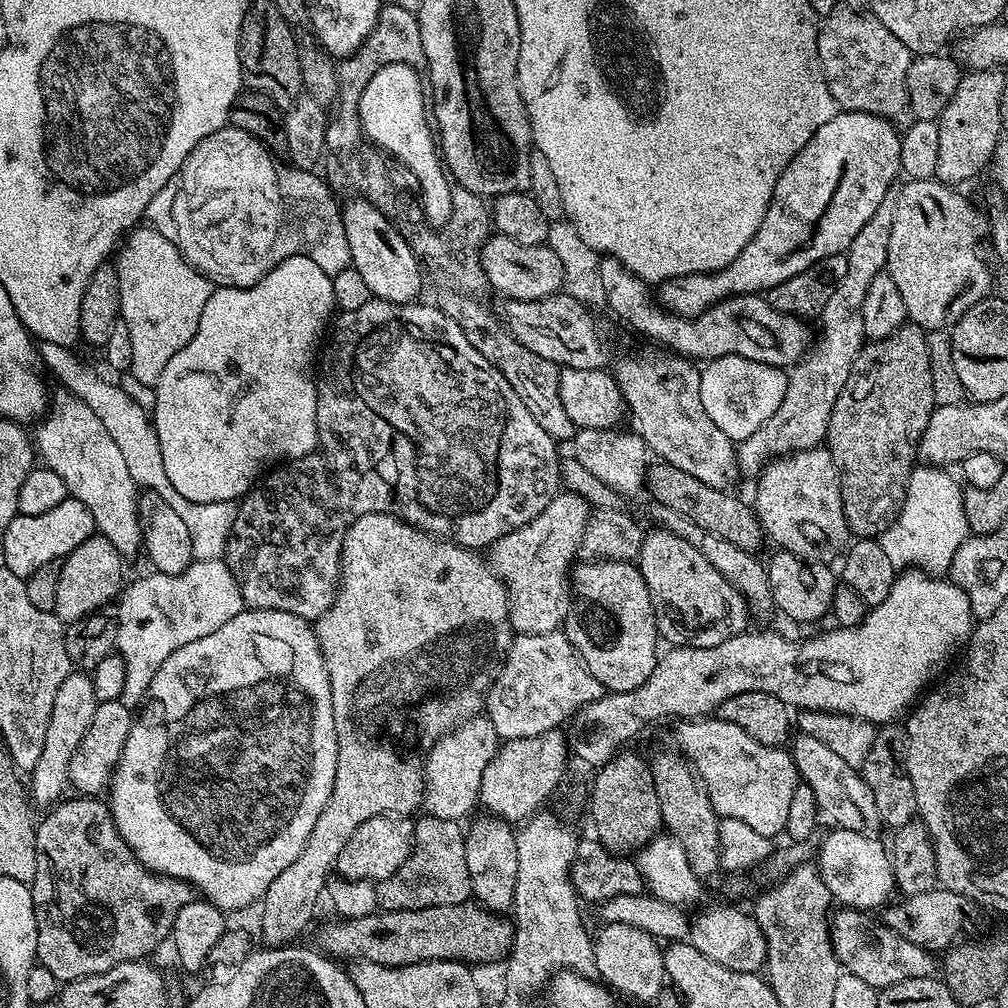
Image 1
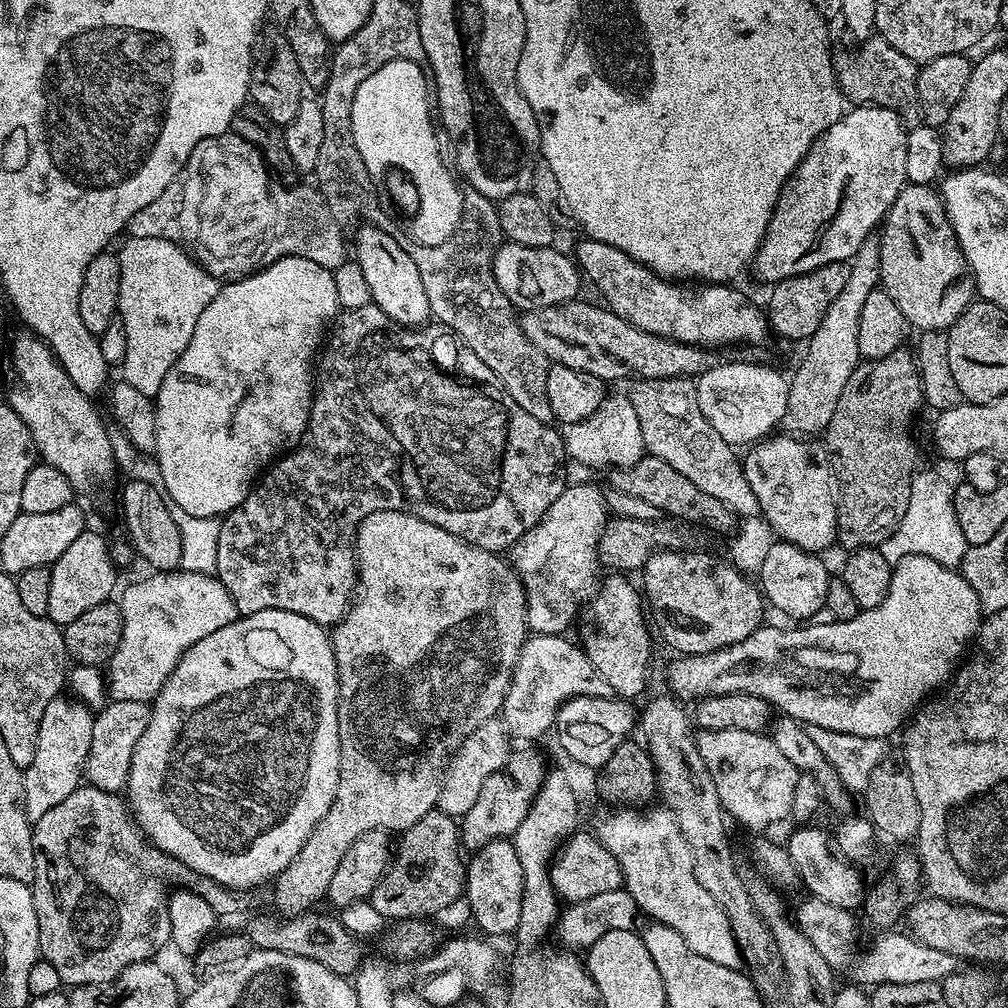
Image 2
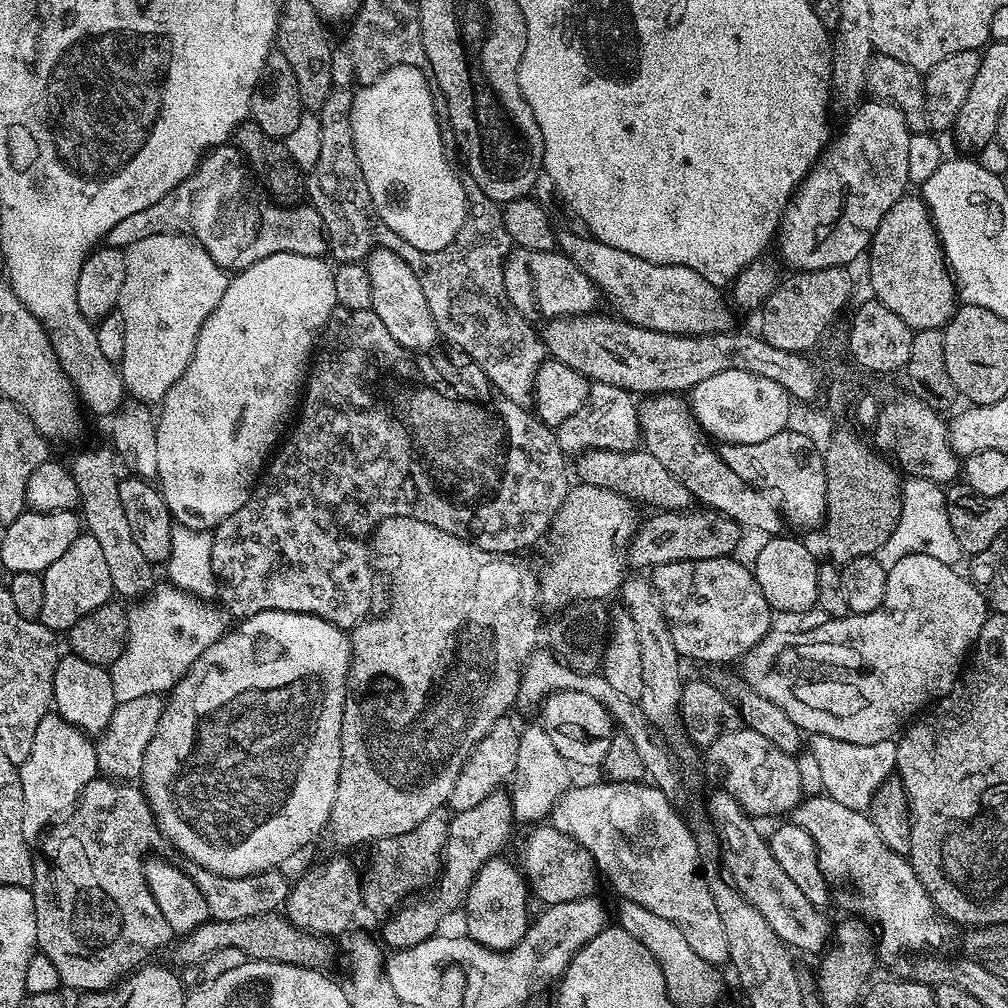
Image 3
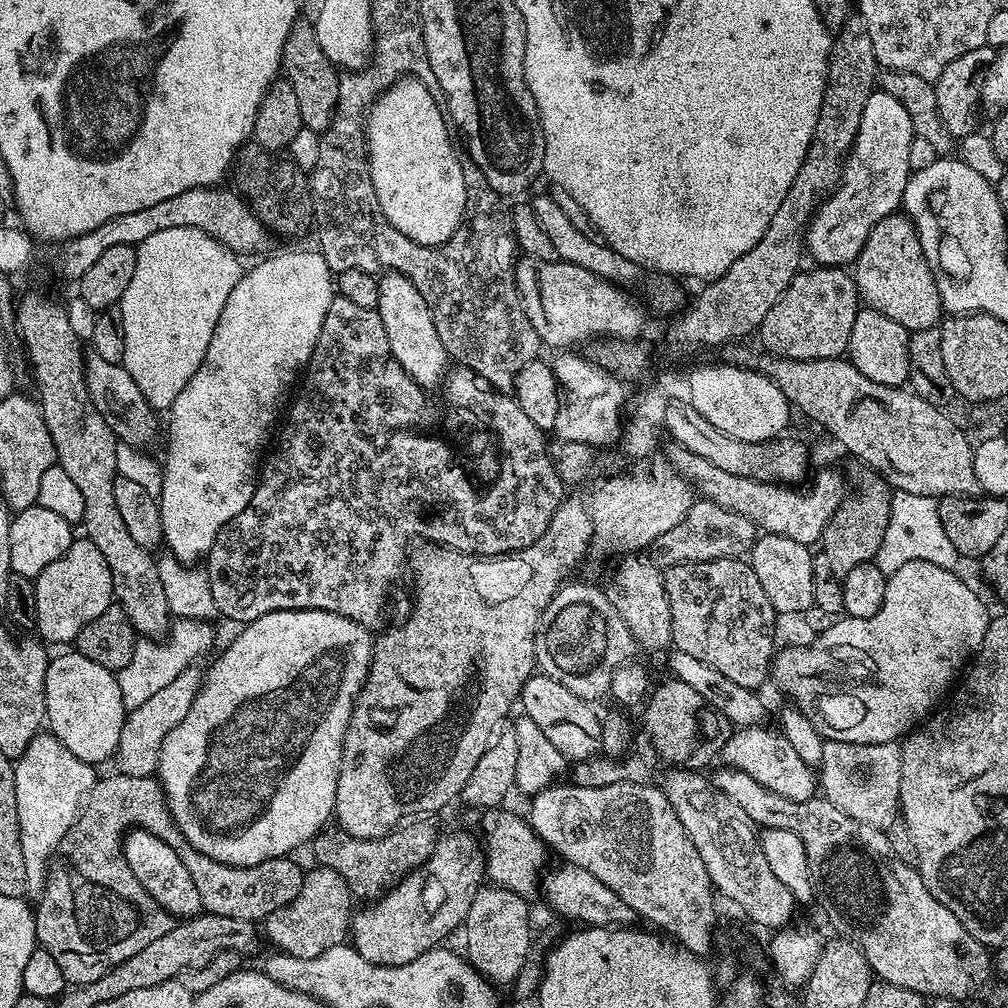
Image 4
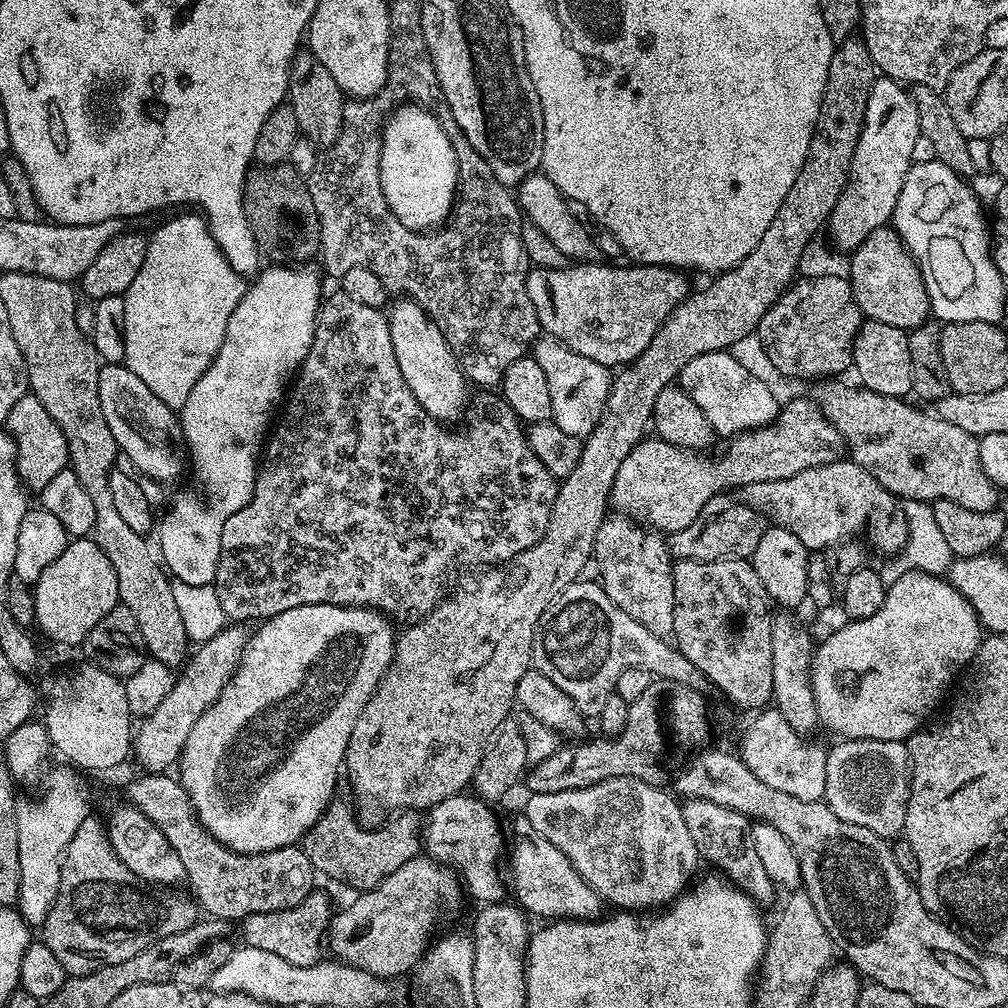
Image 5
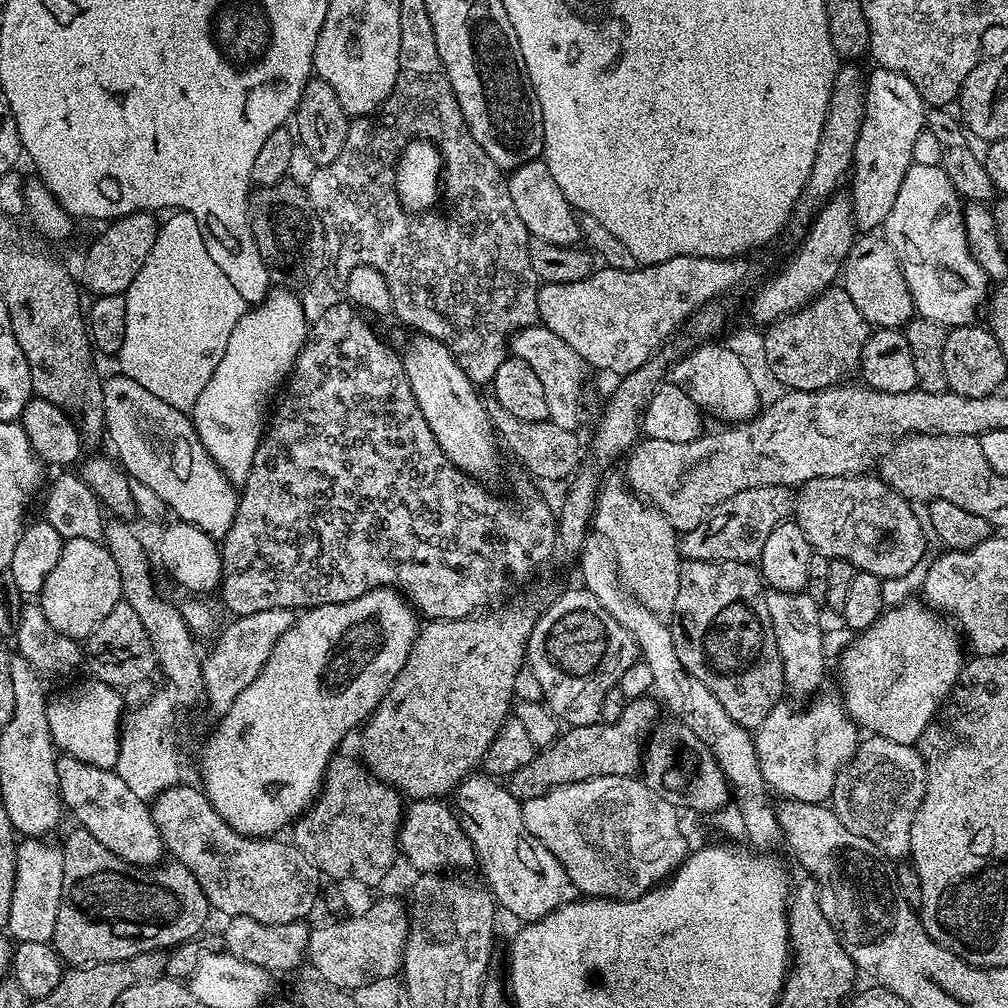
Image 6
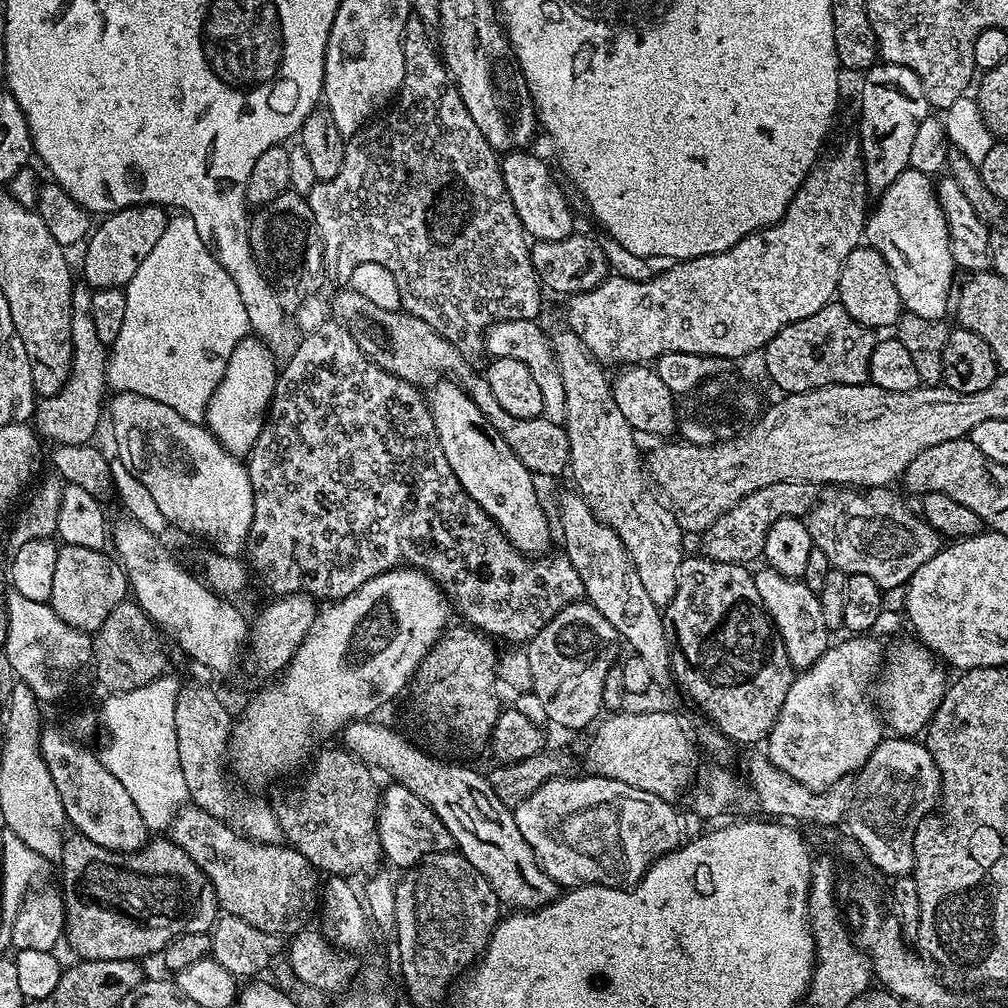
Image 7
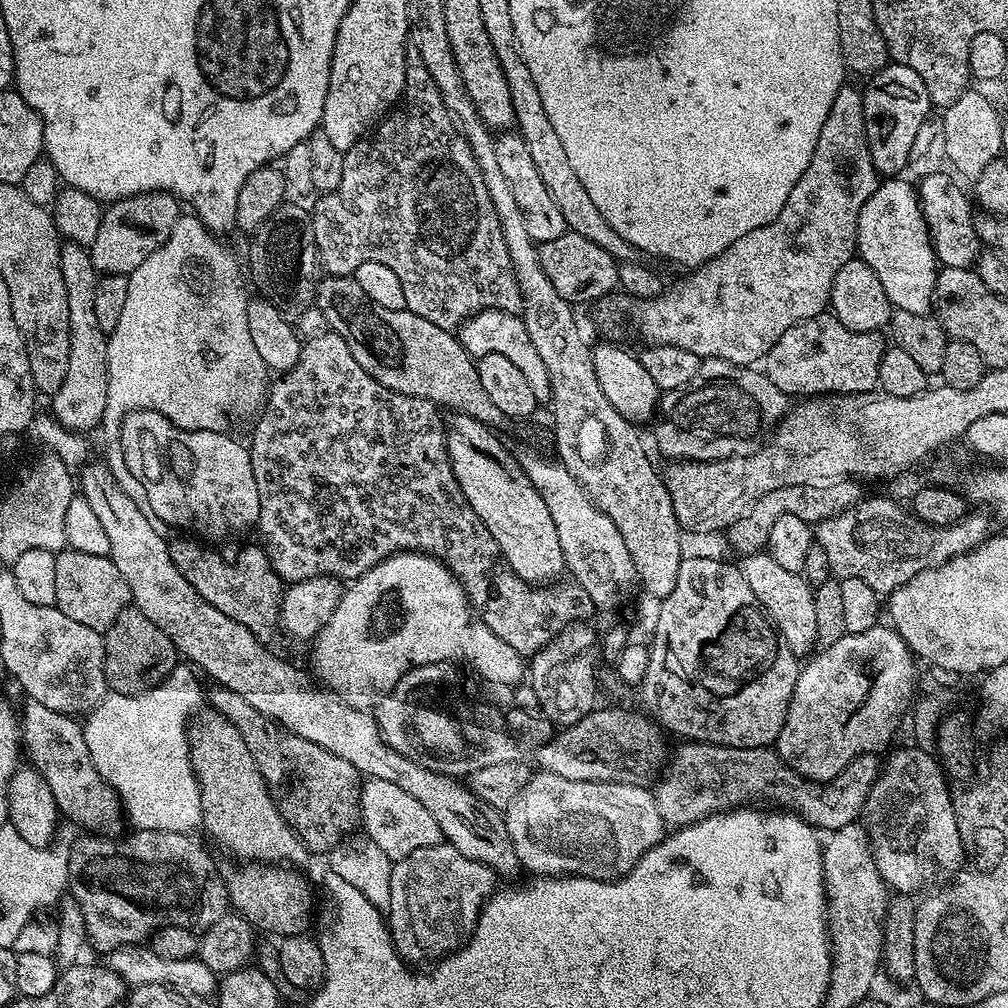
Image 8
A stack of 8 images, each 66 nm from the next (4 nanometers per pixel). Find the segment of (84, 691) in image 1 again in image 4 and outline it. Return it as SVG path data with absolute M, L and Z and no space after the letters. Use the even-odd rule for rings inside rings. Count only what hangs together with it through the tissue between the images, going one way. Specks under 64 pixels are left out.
M48 730L37 732L26 750L14 761L14 790L20 823L22 862L26 866L27 895L39 897L48 877L48 863L56 847L80 817L80 810L98 779L98 772L70 752Z

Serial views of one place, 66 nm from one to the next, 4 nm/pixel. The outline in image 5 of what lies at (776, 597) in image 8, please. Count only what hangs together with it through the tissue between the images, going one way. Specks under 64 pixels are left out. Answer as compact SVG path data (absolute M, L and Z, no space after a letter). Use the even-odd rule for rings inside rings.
M780 610L772 618L772 633L770 634L772 669L774 670L772 702L796 733L808 736L819 725L817 708L814 706L812 673L810 671L814 639L812 640L811 634L792 616L795 615Z

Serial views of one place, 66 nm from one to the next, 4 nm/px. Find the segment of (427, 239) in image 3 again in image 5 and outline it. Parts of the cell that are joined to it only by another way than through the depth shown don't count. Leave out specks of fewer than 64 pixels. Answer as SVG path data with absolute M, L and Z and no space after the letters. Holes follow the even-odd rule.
M418 104L401 105L387 117L381 133L380 188L389 211L412 231L431 231L450 217L459 187L451 135Z

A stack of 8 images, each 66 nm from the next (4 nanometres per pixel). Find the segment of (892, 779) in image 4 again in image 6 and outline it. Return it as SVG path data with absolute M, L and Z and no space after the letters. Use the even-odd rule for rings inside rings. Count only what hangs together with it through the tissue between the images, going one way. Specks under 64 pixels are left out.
M869 735L864 739L857 743L855 755L840 769L830 807L840 821L849 824L854 834L862 834L862 838L874 842L881 856L907 857L910 826L924 798L926 776L920 749L902 742L890 742L890 738L881 736Z

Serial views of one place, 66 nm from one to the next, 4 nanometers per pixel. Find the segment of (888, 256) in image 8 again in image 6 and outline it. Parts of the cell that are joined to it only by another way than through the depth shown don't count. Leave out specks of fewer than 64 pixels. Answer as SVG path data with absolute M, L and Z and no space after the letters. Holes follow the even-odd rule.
M912 163L910 170L906 170L906 178L902 178L902 186L898 186L894 206L890 206L890 212L884 219L882 235L898 258L906 286L912 295L912 307L916 316L943 324L948 330L975 321L976 311L985 307L990 295L990 281L982 266L978 266L970 254L964 229L962 198L939 164L918 166Z

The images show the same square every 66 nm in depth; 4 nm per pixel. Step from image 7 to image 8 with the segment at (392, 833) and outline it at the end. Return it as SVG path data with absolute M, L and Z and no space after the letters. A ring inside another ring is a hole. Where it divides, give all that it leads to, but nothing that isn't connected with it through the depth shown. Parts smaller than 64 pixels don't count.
M371 778L363 781L363 788L360 789L360 817L362 828L365 828L367 839L382 850L393 860L406 858L406 854L414 854L414 850L422 850L426 846L434 846L444 840L442 830L438 822L434 822L434 814L414 798L402 786L385 780L374 780Z

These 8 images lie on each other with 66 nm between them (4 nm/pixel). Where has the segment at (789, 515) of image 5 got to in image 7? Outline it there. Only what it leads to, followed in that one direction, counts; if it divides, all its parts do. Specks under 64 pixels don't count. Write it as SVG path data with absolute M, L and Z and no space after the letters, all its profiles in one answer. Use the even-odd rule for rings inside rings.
M891 487L867 490L836 490L833 496L817 499L806 517L812 543L826 554L829 565L848 576L866 574L881 590L903 589L925 562L942 547L940 533L932 529L892 493Z

